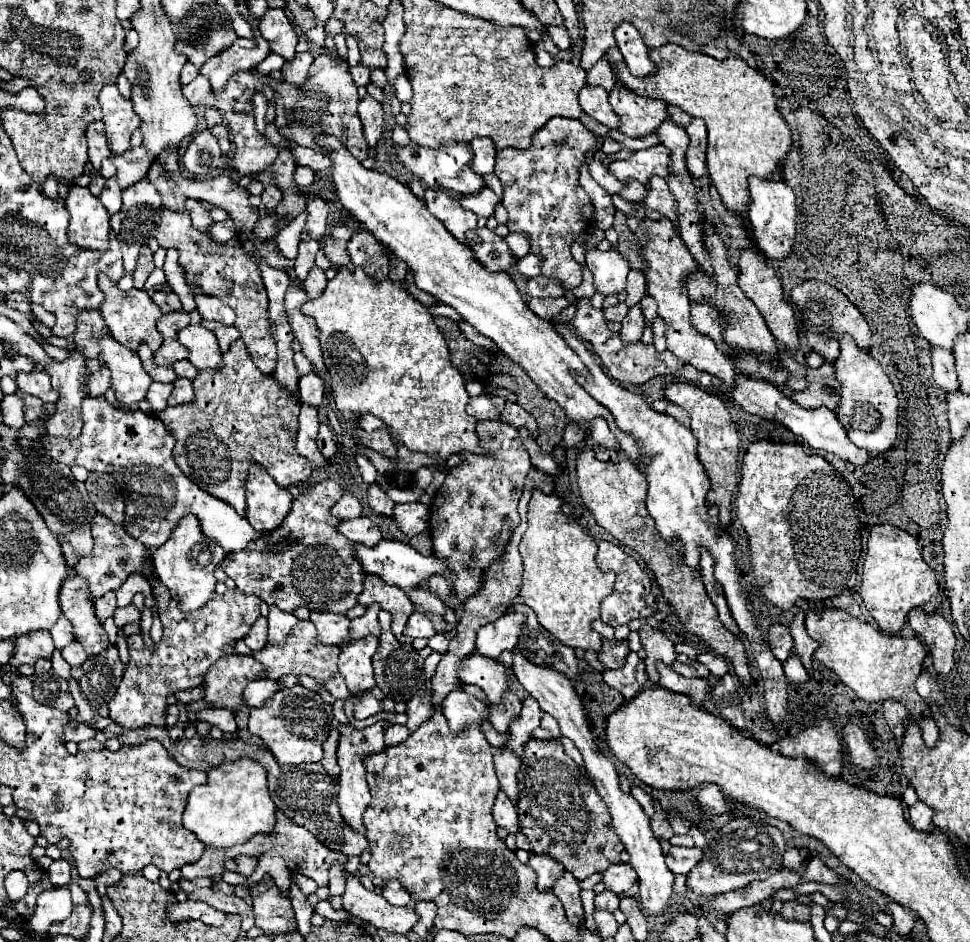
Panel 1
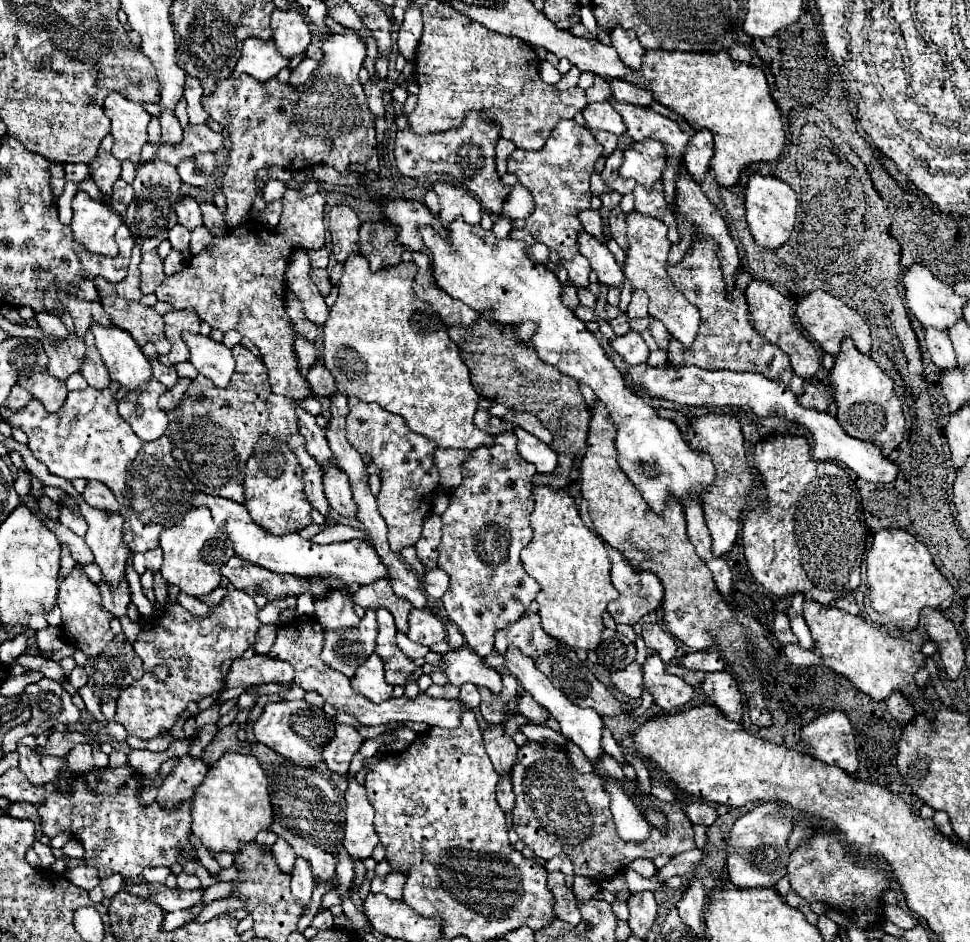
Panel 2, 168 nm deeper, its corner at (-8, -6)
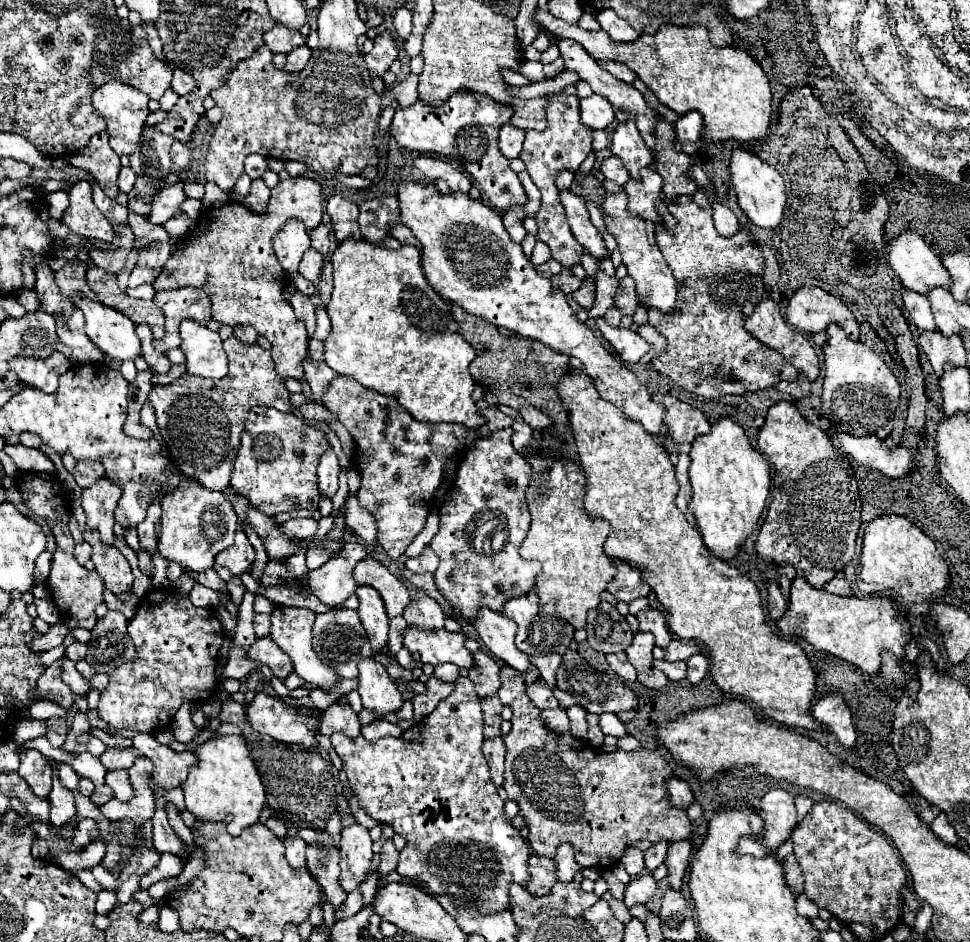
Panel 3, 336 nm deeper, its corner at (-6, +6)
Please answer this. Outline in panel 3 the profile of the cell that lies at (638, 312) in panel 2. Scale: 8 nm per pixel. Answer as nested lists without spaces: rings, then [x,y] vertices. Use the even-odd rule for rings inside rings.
[[[626,276],[620,282],[620,288],[616,292],[616,300],[614,306],[622,312],[622,314],[634,314],[636,306],[638,306],[638,296],[636,296],[636,284],[630,276]]]

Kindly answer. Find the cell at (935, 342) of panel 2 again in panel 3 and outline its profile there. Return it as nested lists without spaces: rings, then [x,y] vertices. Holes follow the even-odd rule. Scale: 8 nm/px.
[[[902,288],[902,298],[904,298],[904,306],[906,306],[910,318],[914,320],[914,324],[920,332],[936,332],[938,330],[936,322],[932,320],[932,308],[930,308],[926,296]]]

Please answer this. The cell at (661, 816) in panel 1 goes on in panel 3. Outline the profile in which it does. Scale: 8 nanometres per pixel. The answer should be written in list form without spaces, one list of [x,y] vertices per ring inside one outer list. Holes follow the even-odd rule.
[[[602,714],[600,716],[600,728],[602,728],[602,732],[604,734],[610,734],[610,736],[614,736],[614,738],[622,738],[622,736],[628,736],[628,732],[626,732],[626,726],[618,720],[618,716],[616,714]]]

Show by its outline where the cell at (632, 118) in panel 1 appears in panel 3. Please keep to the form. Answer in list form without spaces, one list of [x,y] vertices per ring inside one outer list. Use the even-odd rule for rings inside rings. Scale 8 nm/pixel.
[[[600,62],[600,68],[604,68],[606,72],[610,72],[614,78],[618,78],[622,82],[632,84],[636,80],[636,74],[628,66],[624,66],[624,64],[618,64],[618,62]]]

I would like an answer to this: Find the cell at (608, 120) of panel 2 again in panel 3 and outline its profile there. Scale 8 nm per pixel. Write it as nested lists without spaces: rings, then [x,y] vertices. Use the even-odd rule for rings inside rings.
[[[596,94],[580,100],[580,118],[584,126],[596,128],[596,130],[604,130],[616,120],[612,104],[608,104],[604,96],[596,96]]]

